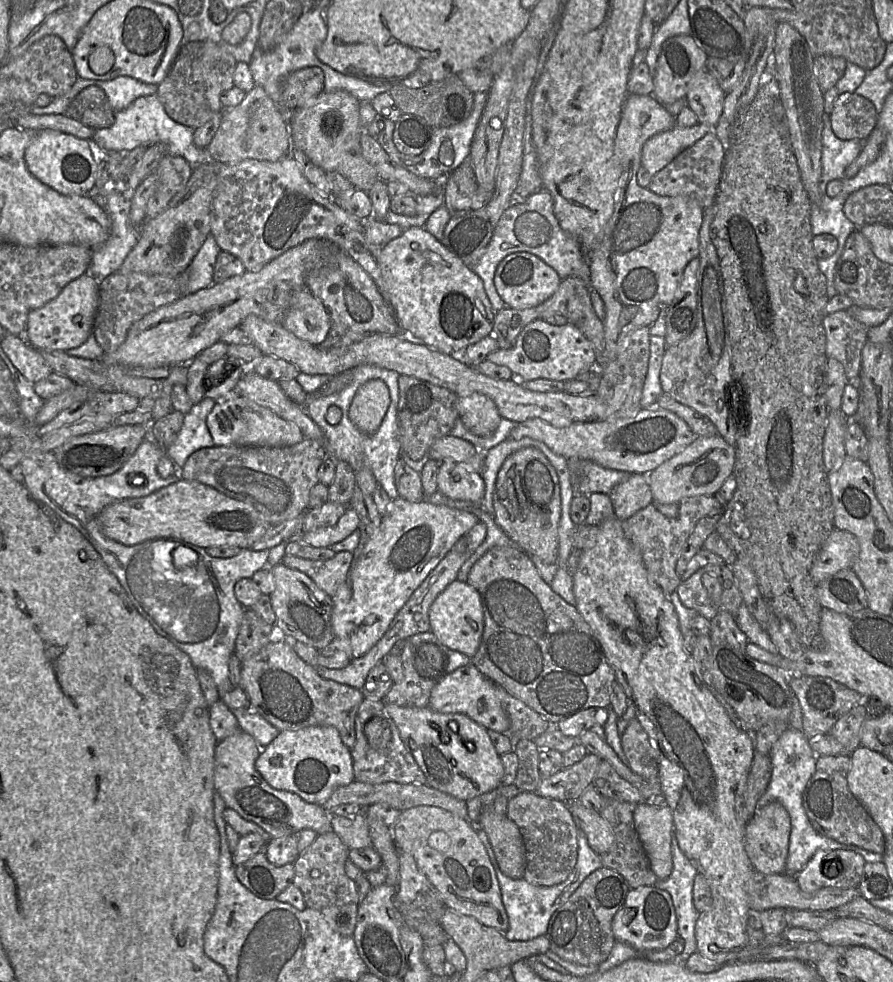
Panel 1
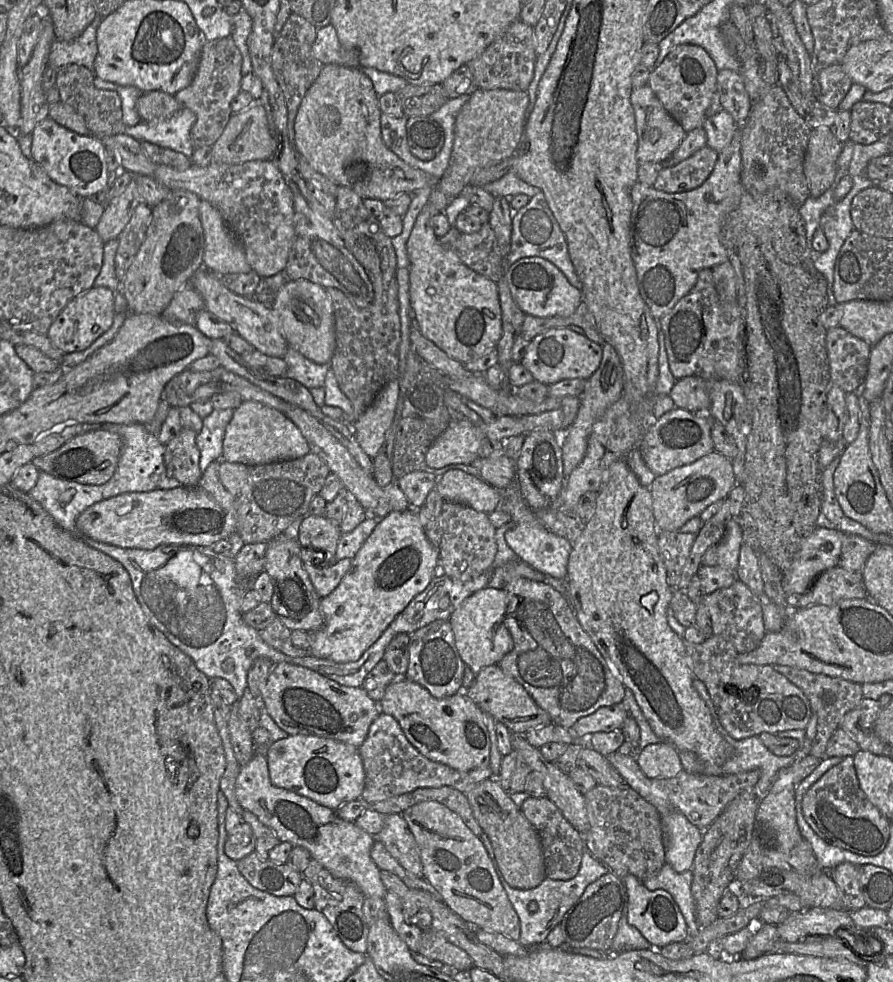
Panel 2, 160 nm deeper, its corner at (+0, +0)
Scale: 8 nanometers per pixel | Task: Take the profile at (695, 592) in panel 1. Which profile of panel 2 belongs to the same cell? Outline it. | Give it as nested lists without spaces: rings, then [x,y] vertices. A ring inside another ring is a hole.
[[[739,579],[728,587],[715,591],[703,597],[703,604],[709,611],[713,634],[728,640],[739,654],[755,650],[762,642],[766,629],[763,621],[762,598],[752,591]]]

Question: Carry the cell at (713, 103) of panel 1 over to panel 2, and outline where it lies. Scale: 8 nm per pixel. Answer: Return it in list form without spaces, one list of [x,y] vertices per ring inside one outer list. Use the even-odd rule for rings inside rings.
[[[725,109],[709,116],[703,124],[707,137],[707,146],[720,153],[729,145],[739,128],[740,126],[735,122],[732,115]]]

